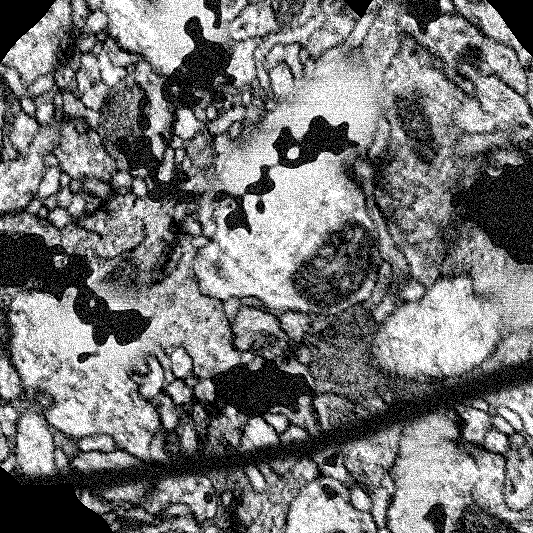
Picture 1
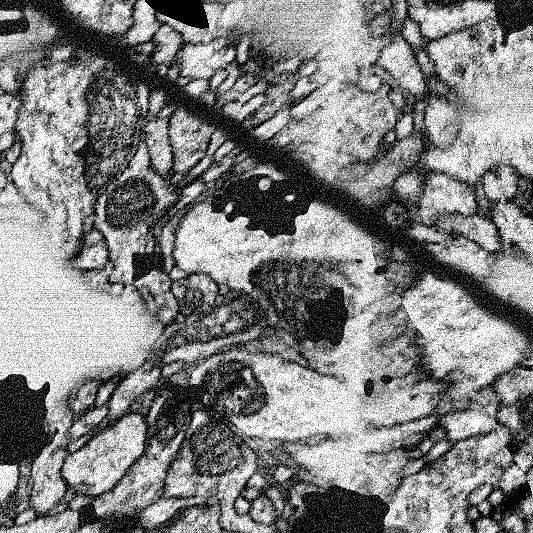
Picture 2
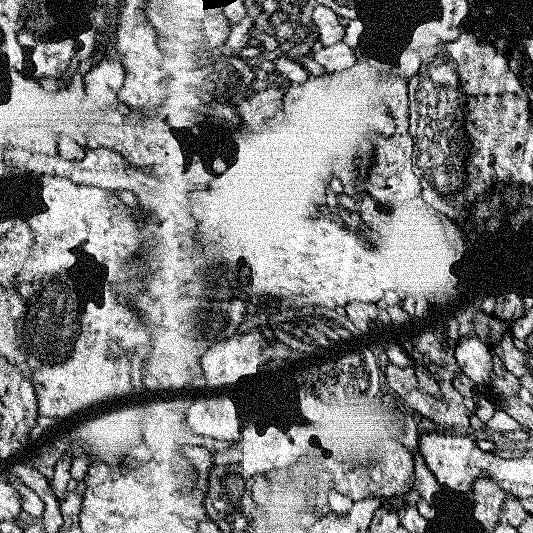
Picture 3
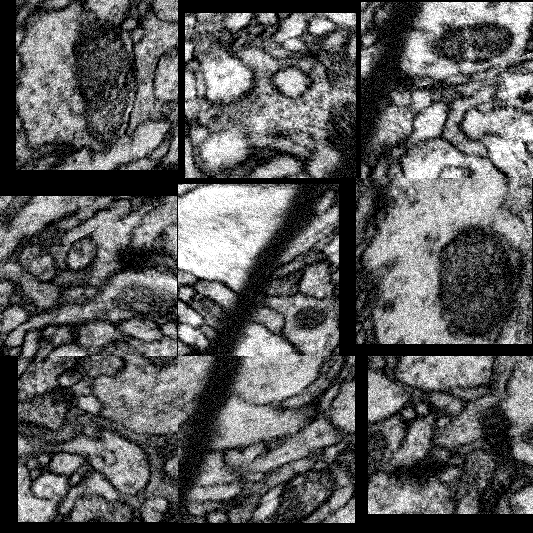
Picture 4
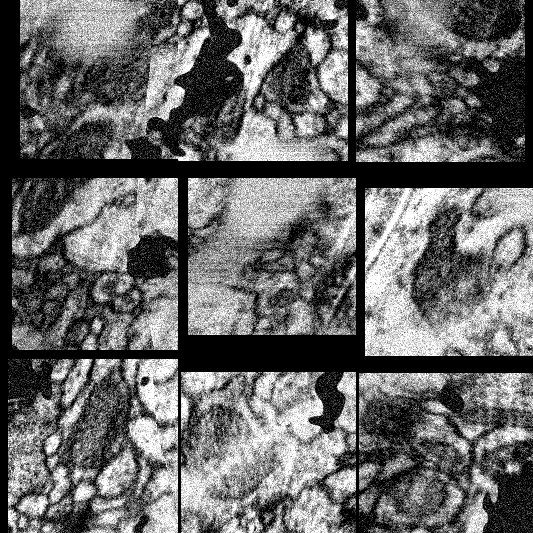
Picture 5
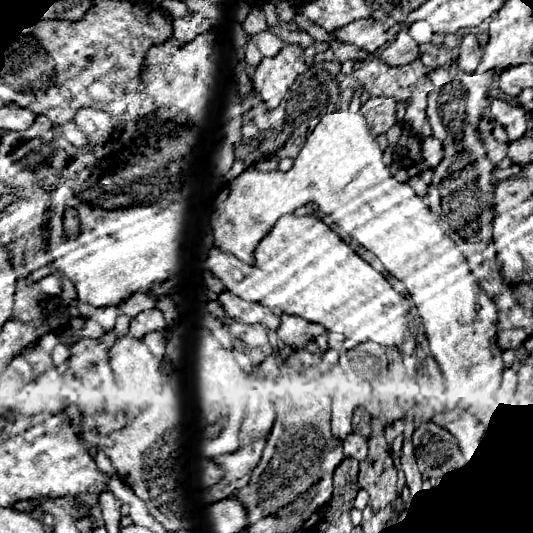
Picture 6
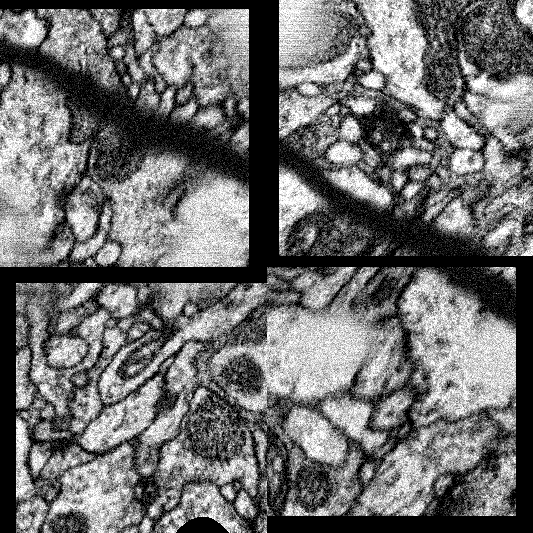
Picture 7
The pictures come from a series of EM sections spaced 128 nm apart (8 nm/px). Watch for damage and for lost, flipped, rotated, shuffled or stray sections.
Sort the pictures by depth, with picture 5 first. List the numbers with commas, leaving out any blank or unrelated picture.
5, 6, 4, 3, 2, 7, 1

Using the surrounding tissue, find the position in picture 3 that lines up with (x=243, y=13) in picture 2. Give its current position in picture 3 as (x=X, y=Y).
(x=282, y=46)

